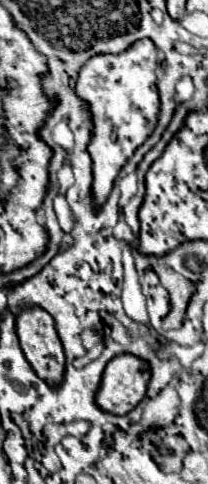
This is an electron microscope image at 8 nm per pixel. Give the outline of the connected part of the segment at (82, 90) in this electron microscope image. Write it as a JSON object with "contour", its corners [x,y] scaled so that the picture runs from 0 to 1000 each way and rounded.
{"contour":[[[659,83],[601,107],[572,112],[486,112],[418,124],[418,132],[380,149],[370,198],[428,215],[447,236],[447,285],[428,298],[428,318],[447,331],[447,413],[495,421],[543,388],[543,376],[582,351],[582,343],[639,322],[649,306],[668,306],[707,281],[736,273],[764,236],[764,194],[755,194],[755,103],[726,83]]]}

